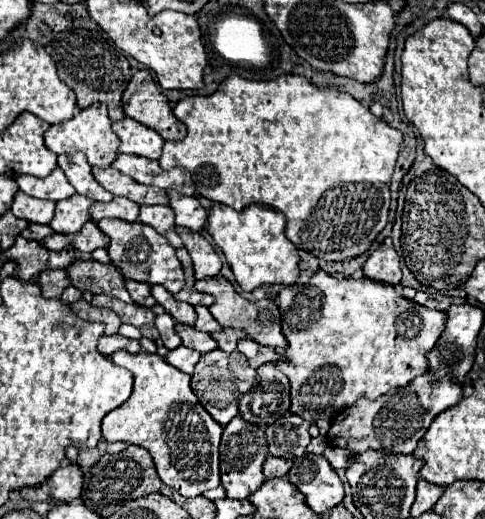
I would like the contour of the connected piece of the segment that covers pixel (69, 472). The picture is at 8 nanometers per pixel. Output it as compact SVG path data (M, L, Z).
M63 465L59 467L47 483L39 487L25 487L21 489L21 497L25 501L47 501L49 497L57 503L71 503L79 497L83 485L83 471L77 465Z

